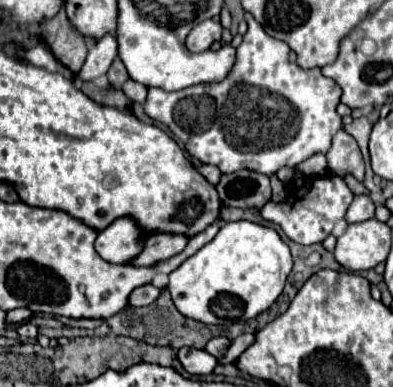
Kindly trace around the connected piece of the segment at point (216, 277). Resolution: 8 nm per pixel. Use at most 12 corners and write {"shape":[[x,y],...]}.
{"shape":[[224,223],[170,273],[184,317],[228,327],[280,297],[291,251]]}

